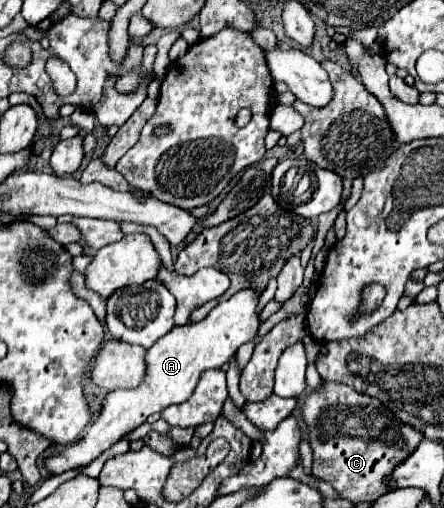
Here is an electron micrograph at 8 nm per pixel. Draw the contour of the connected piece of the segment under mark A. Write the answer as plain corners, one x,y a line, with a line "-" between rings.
243,288
241,292
235,292
229,300
219,302
201,322
173,326
171,332
161,336
161,340
157,340
147,350
145,382
133,390
109,392
103,402
103,410
99,418
87,426
79,442
75,442
73,446
67,446
61,454
55,454
53,458
49,458
45,462
47,470
53,474
61,474
77,466
87,466
111,444
119,442
125,434
129,434
133,428
143,424
149,414
163,412
171,404
181,404
189,400
201,372
221,368
233,358
233,354
237,352
241,344
253,342
257,338
257,330
261,326
261,316
257,312
259,296
261,294
253,292
253,288

